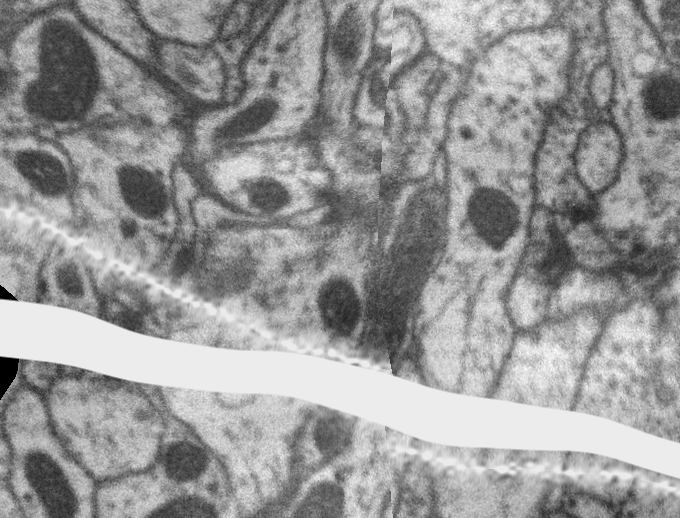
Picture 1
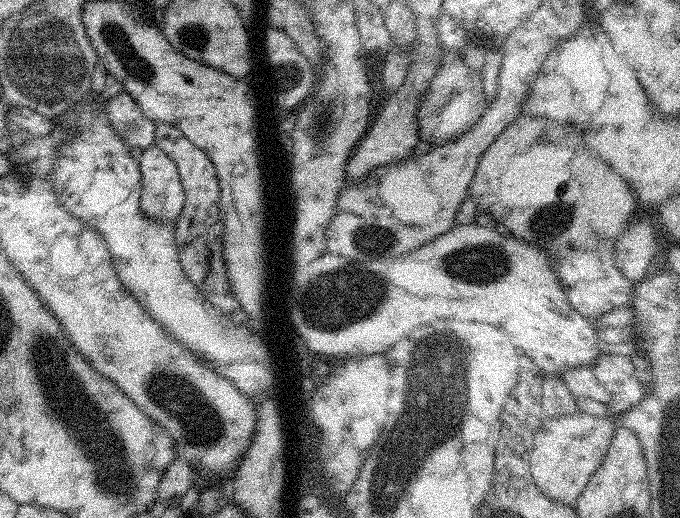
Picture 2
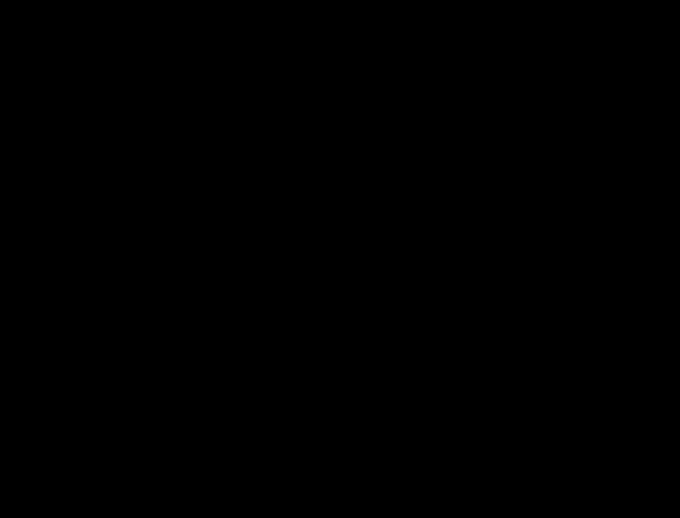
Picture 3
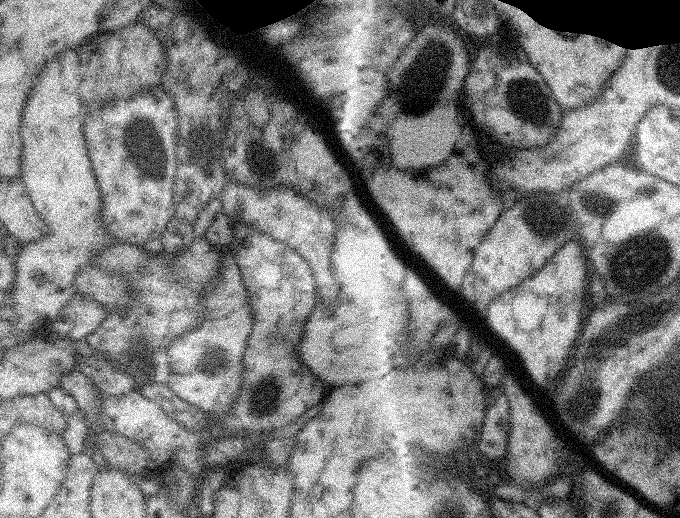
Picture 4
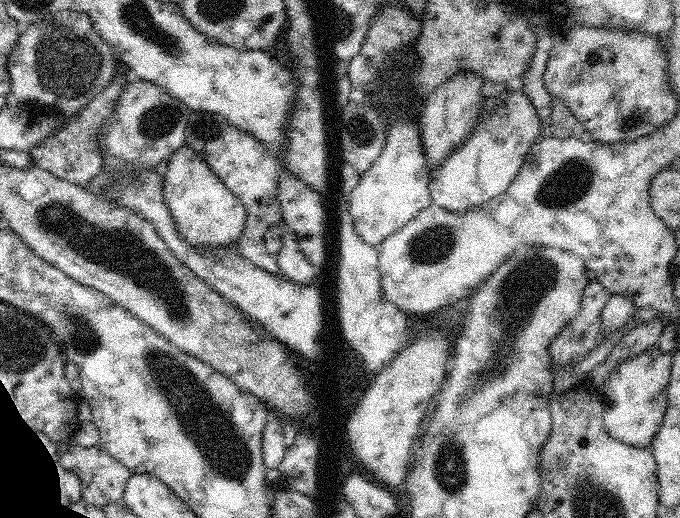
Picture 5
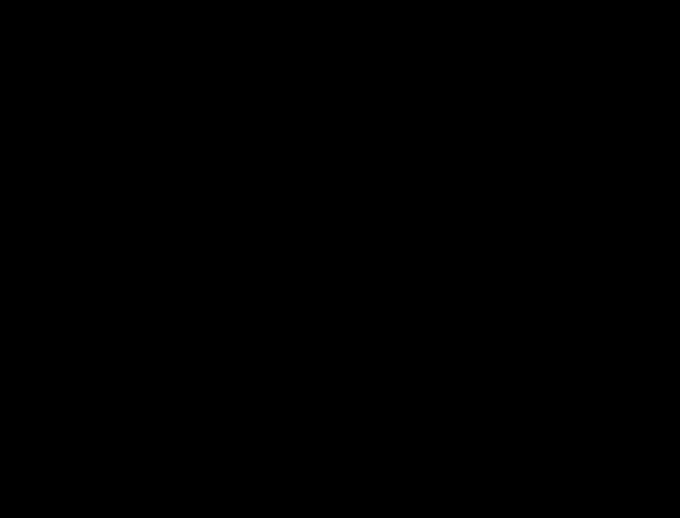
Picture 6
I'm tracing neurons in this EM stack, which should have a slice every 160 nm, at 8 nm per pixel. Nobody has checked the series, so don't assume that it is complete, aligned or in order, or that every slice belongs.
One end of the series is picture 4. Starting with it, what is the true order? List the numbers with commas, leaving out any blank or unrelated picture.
4, 5, 2, 1

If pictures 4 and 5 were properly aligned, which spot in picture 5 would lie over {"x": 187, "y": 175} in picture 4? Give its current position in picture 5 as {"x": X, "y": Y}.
{"x": 549, "y": 82}

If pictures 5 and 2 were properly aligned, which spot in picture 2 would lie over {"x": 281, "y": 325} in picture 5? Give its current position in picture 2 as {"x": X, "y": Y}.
{"x": 204, "y": 364}

